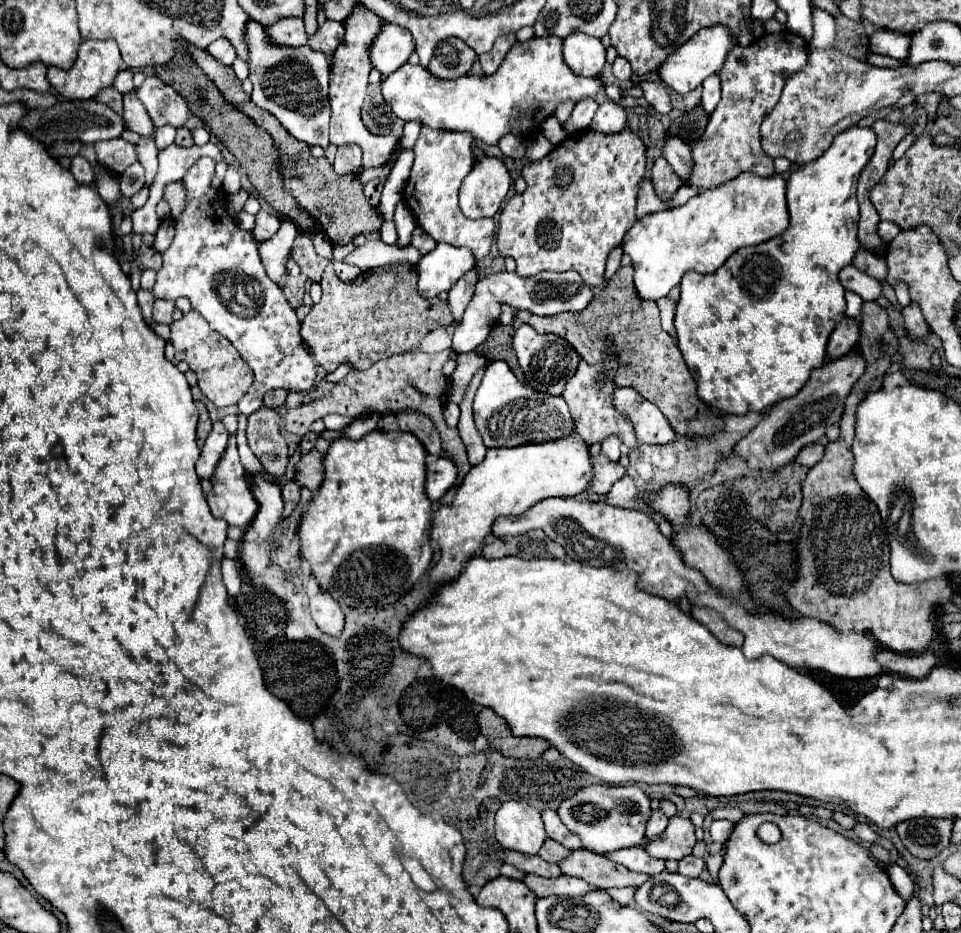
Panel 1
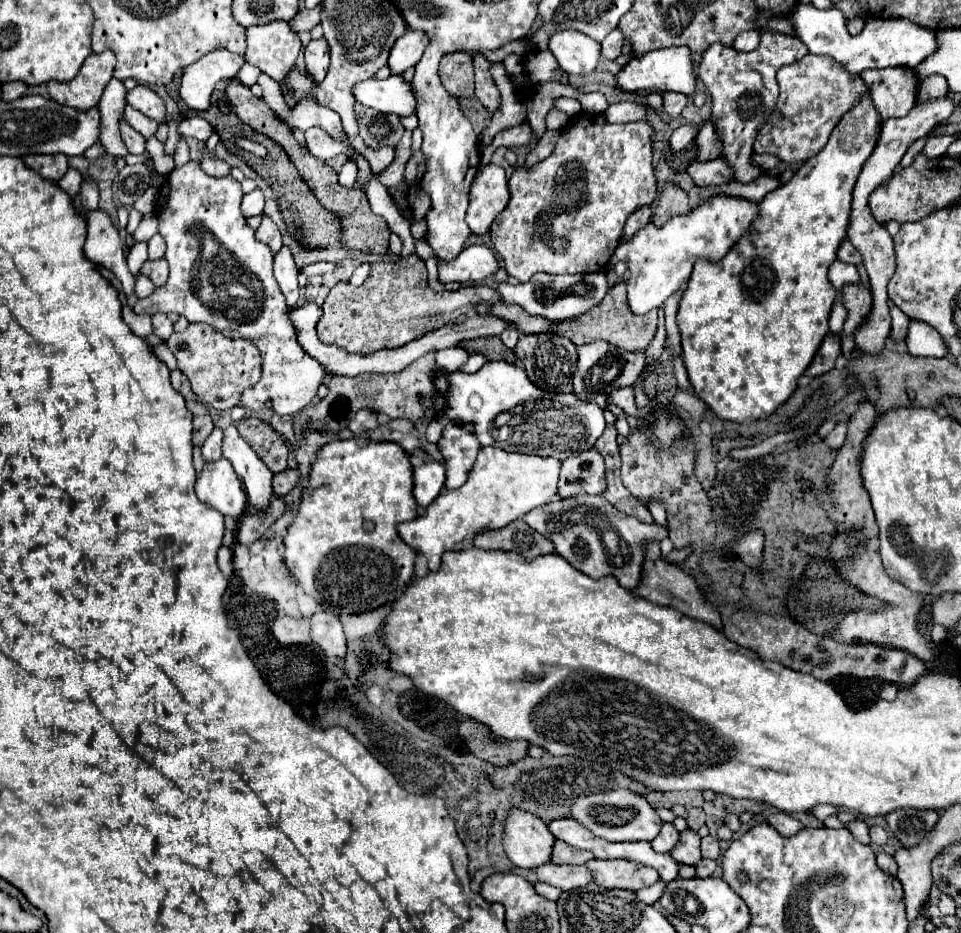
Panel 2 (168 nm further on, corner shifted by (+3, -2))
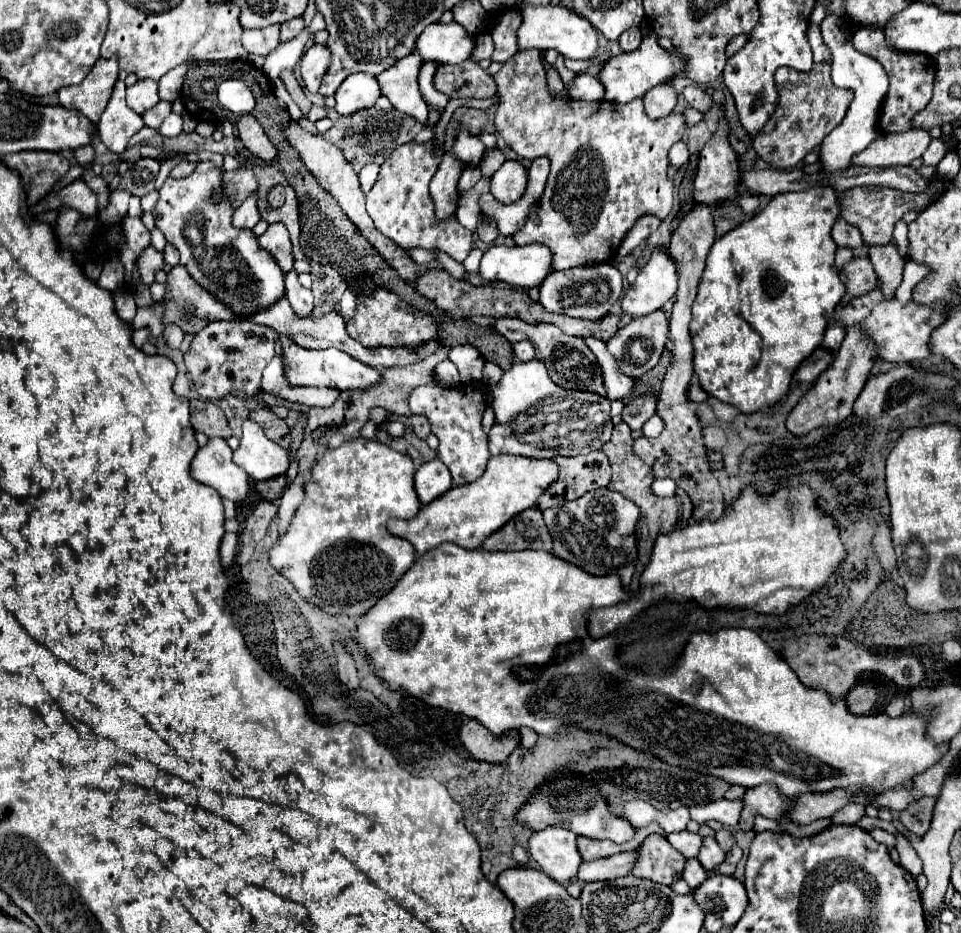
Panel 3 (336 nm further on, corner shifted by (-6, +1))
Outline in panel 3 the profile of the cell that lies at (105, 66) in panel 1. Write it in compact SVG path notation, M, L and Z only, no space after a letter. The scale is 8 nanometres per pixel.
M99 57L93 65L91 73L73 87L59 89L59 103L67 109L77 109L89 121L97 123L101 113L105 111L105 105L109 103L109 97L113 93L117 81L117 57L111 59Z

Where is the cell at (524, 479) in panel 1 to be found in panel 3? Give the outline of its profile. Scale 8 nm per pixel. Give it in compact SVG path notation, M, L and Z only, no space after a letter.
M497 455L487 463L485 473L467 485L451 487L433 503L423 505L421 511L407 521L397 519L397 537L407 539L417 553L427 553L441 543L455 543L463 549L477 549L481 541L495 533L525 509L533 509L537 499L559 479L559 465L551 459L533 459L521 455Z

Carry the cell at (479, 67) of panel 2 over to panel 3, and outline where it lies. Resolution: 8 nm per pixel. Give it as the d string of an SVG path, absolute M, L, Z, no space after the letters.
M537 49L513 55L493 79L497 81L499 95L495 113L495 129L499 135L523 158L536 159L545 155L551 159L551 173L541 199L531 207L527 221L511 235L515 245L545 245L553 253L553 271L595 267L613 261L623 237L641 215L655 215L659 219L669 215L673 207L673 181L667 177L667 153L671 145L683 137L685 117L681 113L671 113L653 121L645 115L641 99L627 105L553 99L545 83L545 69Z

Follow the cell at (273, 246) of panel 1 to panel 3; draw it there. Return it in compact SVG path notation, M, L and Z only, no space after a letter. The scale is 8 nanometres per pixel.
M291 269L285 275L285 289L287 289L287 299L293 307L293 311L299 317L307 317L313 309L313 295L309 289L303 289L299 283L299 275L295 273L295 269Z

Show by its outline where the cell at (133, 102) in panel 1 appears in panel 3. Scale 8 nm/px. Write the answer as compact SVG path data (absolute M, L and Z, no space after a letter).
M159 101L153 109L145 111L141 117L143 117L143 121L145 121L147 127L159 129L161 123L163 123L163 119L165 119L171 111L173 111L173 109L171 109L171 103L169 103L169 101Z

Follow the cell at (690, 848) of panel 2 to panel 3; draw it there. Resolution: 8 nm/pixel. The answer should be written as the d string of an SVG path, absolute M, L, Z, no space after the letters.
M703 837L703 845L701 845L701 851L699 851L697 859L699 859L699 863L709 871L709 869L713 869L715 865L723 863L725 853L723 853L721 847L717 845L715 837Z

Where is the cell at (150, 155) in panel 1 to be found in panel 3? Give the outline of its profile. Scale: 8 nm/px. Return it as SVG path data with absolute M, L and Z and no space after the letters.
M125 81L115 83L111 101L107 103L99 121L99 139L117 155L127 151L129 139L141 129L139 115L125 103L125 87Z

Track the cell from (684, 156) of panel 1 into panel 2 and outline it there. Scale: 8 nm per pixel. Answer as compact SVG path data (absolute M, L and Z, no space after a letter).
M716 158L710 162L692 162L688 166L688 174L698 186L710 186L710 184L728 184L734 180L734 172L726 160Z

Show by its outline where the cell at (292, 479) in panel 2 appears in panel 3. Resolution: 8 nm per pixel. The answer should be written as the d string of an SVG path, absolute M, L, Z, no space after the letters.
M279 475L279 477L273 477L273 479L267 479L267 481L259 481L257 483L257 491L261 493L263 499L279 499L283 495L287 487L287 475Z

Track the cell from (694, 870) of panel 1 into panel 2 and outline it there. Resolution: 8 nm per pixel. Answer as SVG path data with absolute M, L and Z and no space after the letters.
M702 858L702 860L696 864L698 878L708 878L708 876L712 876L714 870L716 870L716 862L714 862L714 860L706 860L706 858Z

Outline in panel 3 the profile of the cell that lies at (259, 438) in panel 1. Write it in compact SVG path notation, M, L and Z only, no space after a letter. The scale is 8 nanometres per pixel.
M257 407L249 413L251 421L257 421L261 425L261 429L265 431L265 435L275 441L277 445L281 445L283 449L289 449L291 445L291 433L289 427L283 419L279 419L273 411L269 411L267 407Z

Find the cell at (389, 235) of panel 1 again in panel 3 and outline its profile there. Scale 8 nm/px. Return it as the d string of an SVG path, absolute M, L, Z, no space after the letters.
M421 247L409 249L409 257L413 257L413 261L415 261L419 267L423 267L423 265L427 265L429 261L435 259L435 255L433 255L431 251L425 251L425 249L421 249Z

